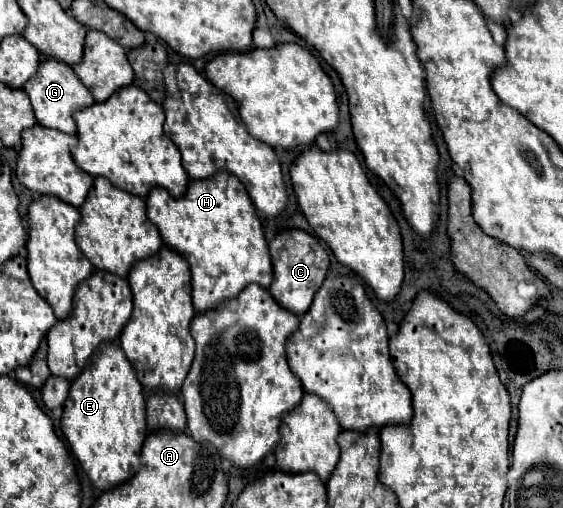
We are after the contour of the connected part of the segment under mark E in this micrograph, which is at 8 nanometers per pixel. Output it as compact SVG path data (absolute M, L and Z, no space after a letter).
M101 344L87 368L71 380L61 430L93 486L109 490L135 476L141 466L139 456L147 436L145 396L143 386L119 344Z

